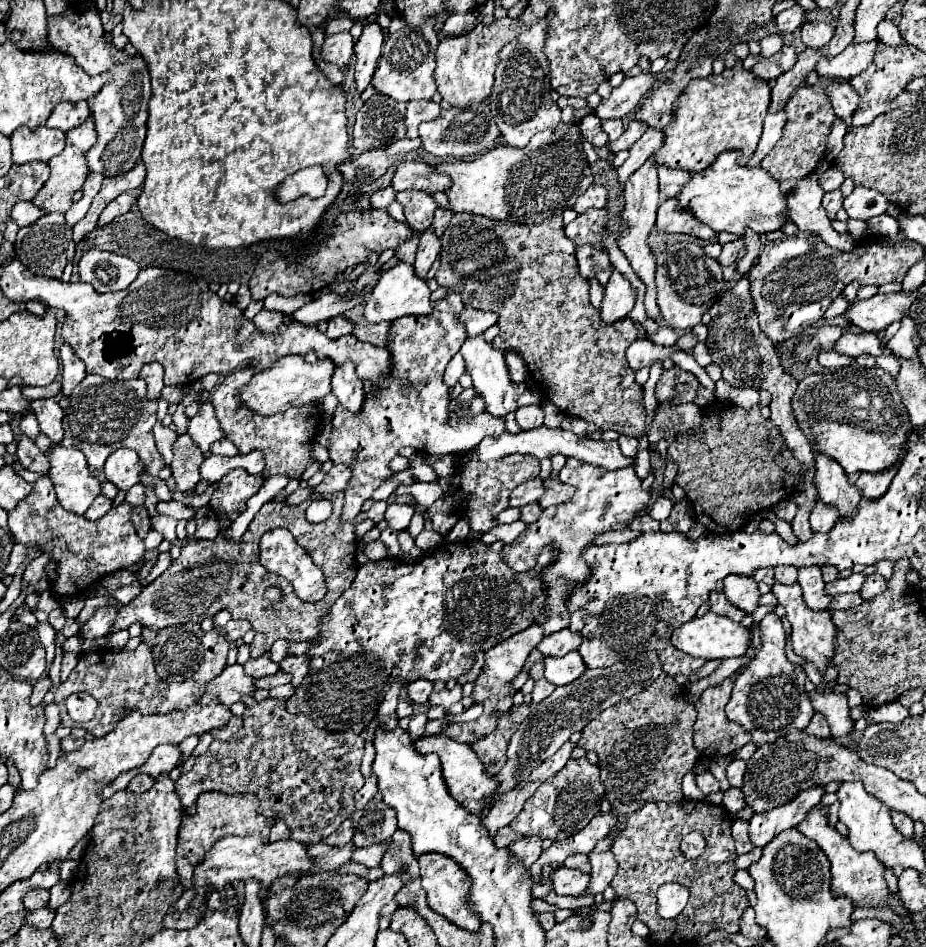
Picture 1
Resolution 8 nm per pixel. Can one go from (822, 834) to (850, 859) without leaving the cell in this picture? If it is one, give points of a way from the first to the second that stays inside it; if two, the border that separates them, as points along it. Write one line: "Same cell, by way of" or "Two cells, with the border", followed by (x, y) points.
Same cell, by way of (832, 853)

